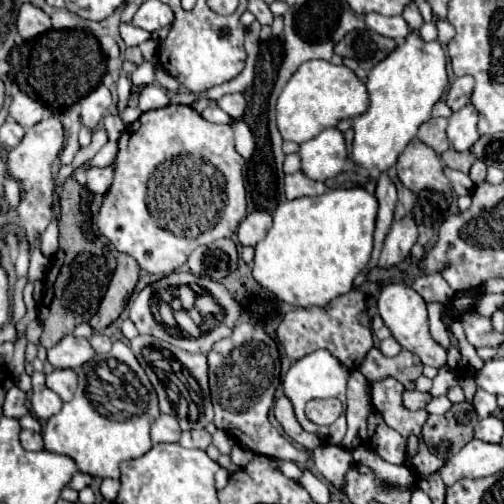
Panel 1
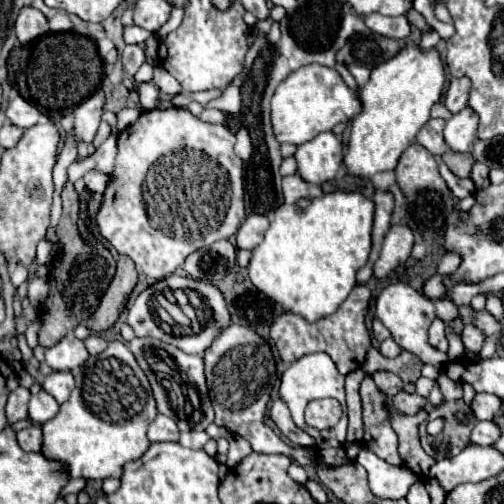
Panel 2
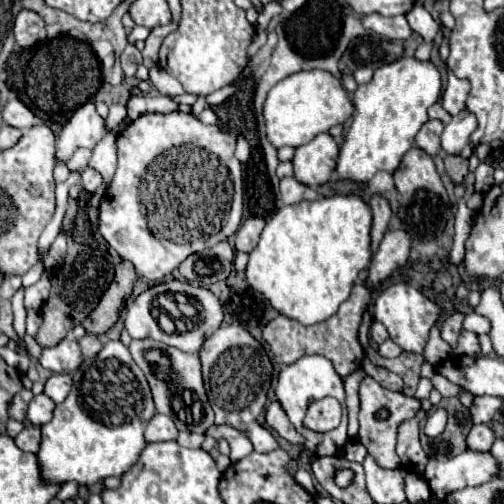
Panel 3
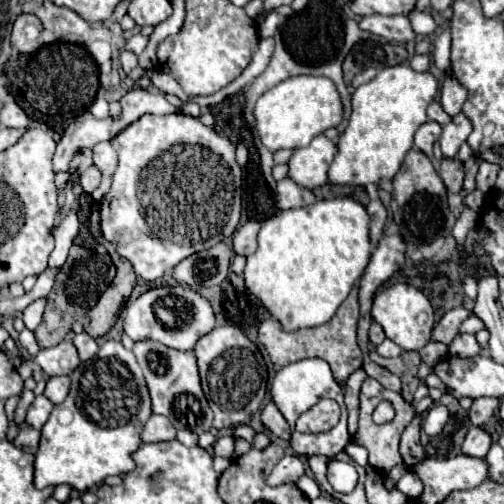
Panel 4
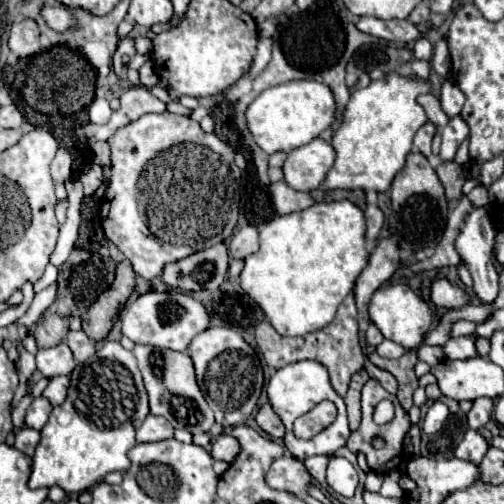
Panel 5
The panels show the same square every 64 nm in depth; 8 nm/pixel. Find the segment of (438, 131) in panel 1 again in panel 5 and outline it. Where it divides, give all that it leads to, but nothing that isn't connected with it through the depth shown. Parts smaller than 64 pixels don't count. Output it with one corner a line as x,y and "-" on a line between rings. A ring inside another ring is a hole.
426,122
414,136
414,146
418,152
422,152
424,156
432,154
432,136
436,132
436,126
432,122

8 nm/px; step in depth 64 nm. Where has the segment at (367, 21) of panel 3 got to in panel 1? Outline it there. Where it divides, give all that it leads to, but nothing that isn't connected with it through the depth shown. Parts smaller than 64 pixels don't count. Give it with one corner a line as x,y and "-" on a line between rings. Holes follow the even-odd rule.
372,12
372,14
368,14
364,18
364,22
366,22
366,26
370,30
374,30
374,32
378,32
382,36
394,38
396,42
404,40
410,34
408,24
406,24
406,20
402,16
382,16
382,14

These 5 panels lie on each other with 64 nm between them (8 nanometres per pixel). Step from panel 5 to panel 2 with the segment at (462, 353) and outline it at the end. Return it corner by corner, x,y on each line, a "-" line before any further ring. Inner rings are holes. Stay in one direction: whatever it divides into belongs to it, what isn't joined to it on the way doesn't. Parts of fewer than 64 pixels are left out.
464,320
464,330
462,330
462,344
464,344
464,352
472,352
472,354
478,354
484,344
484,334
466,320

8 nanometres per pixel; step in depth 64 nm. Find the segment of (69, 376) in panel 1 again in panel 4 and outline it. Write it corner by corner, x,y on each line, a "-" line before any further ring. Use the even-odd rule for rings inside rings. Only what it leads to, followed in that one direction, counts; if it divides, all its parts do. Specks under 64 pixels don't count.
52,376
52,378
48,378
44,396
46,396
52,404
60,404
60,402
66,398
68,388
70,388
70,378
68,378
68,376

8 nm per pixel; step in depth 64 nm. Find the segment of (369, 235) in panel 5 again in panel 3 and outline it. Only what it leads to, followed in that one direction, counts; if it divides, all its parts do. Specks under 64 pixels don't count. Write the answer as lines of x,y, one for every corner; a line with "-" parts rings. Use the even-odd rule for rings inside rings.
372,196
370,200
370,208
372,208
372,250
376,252
376,248
380,246
380,240
386,232
386,226
388,226
388,220
390,220
390,206
388,202
382,198
382,196

